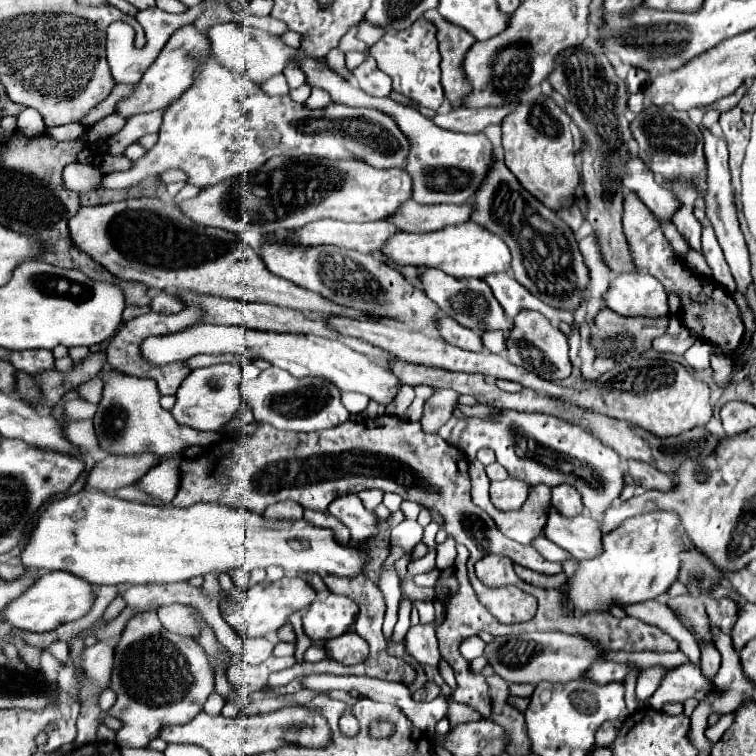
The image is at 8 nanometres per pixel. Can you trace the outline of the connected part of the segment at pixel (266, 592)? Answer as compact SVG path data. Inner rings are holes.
M282 577L278 581L262 581L240 595L228 595L220 603L220 611L224 621L230 627L234 627L240 635L264 637L268 633L278 631L284 623L288 623L288 617L294 611L306 609L314 601L314 597L316 591L308 581L302 581L300 577Z

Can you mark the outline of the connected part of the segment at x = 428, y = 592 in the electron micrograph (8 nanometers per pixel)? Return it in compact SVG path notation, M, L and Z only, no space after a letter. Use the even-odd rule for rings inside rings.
M406 579L402 583L402 589L406 591L406 595L410 597L412 603L416 601L436 601L436 593L434 593L434 587L418 587L412 579Z

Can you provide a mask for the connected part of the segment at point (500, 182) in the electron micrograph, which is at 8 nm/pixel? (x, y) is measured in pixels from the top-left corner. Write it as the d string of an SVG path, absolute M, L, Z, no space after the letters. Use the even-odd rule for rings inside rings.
M496 159L486 181L478 189L478 193L474 197L474 207L476 207L476 211L472 215L472 221L476 221L476 223L484 225L486 229L490 229L492 233L500 235L504 239L504 243L510 247L512 271L514 271L514 277L518 283L522 283L536 297L542 297L542 301L552 307L566 309L566 311L578 309L578 305L582 301L582 293L584 293L590 277L588 277L588 269L584 265L584 259L582 259L582 253L578 249L578 243L574 239L572 229L554 211L550 211L546 205L542 205L526 189L522 189L522 185L510 173L510 169L504 165L502 159Z

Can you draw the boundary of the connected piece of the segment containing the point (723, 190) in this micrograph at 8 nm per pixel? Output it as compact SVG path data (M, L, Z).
M704 131L704 155L706 155L706 189L702 193L702 203L704 203L706 215L708 215L714 231L716 231L716 239L718 239L722 251L724 251L726 263L728 263L732 275L734 275L734 281L736 281L734 301L744 311L748 307L744 291L752 283L752 277L750 277L750 255L748 255L748 247L744 243L742 231L740 231L738 221L736 221L736 207L734 207L734 199L732 199L732 183L730 183L730 169L728 169L728 151L726 151L724 137L716 137L710 131Z

